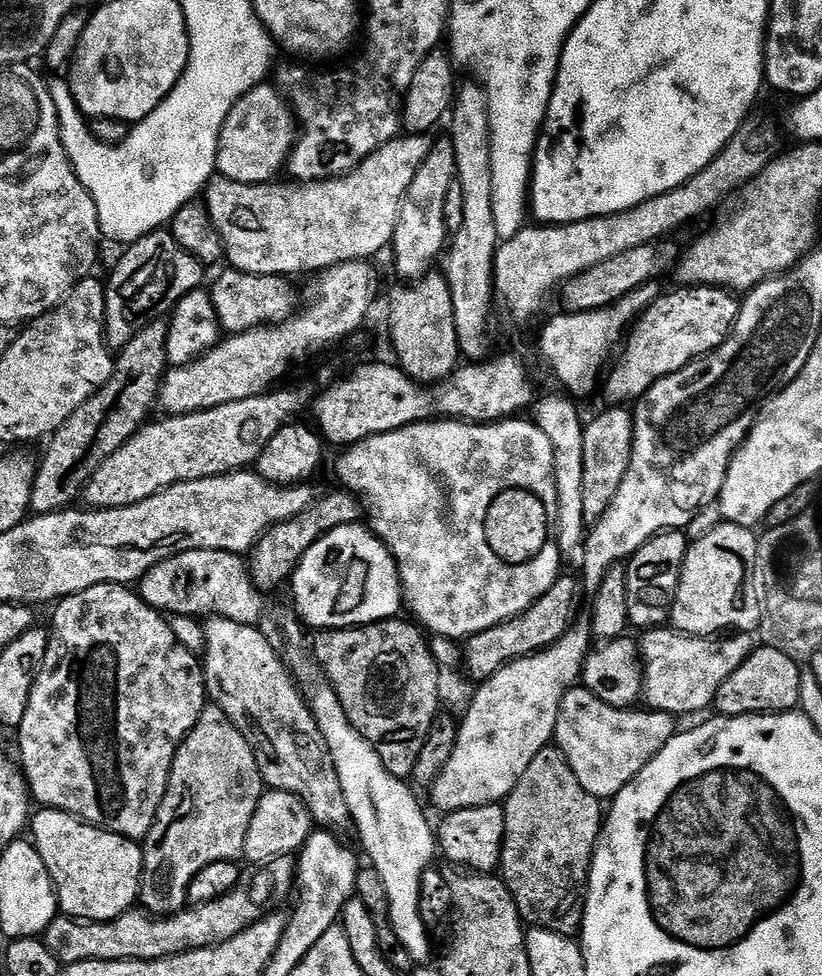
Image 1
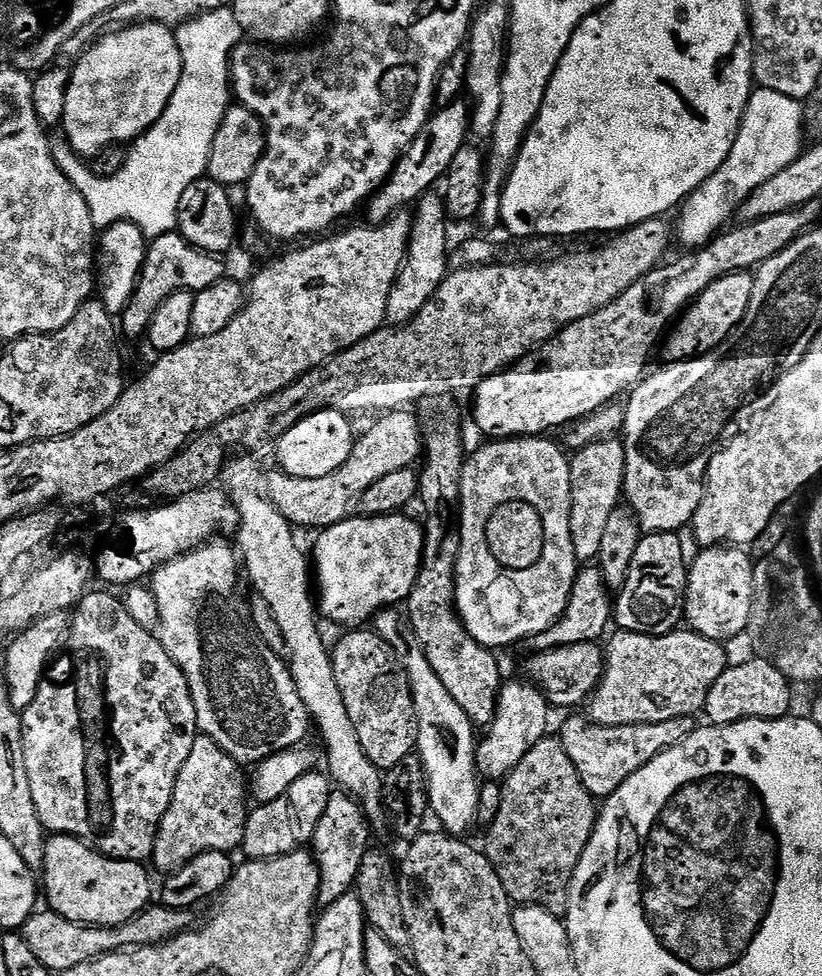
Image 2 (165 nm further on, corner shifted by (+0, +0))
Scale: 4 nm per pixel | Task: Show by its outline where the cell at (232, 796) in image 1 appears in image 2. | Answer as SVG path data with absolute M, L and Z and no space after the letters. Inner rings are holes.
M197 735L194 746L190 750L190 758L182 766L178 774L178 782L174 786L174 794L170 806L160 823L156 835L156 844L152 847L151 859L156 860L160 868L175 870L187 860L193 860L203 852L231 853L232 848L239 849L244 843L244 827L250 811L250 788L246 783L246 772L240 761L226 754L209 736Z

